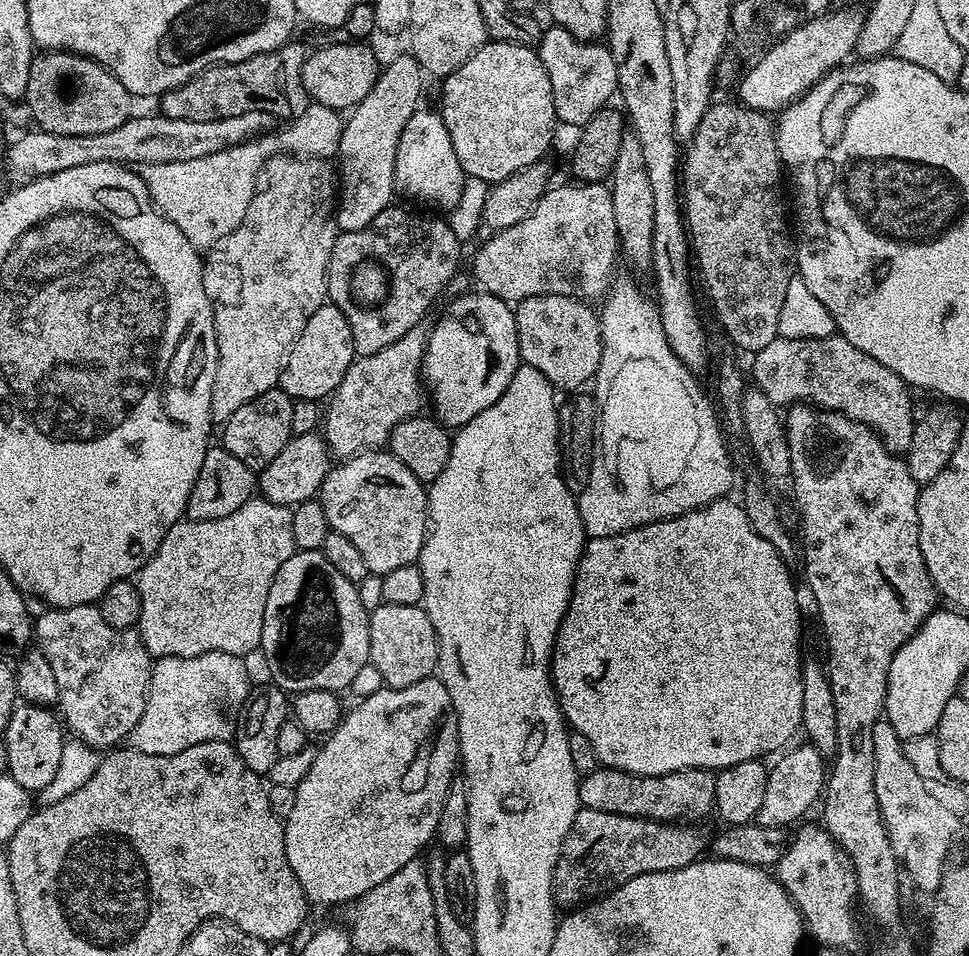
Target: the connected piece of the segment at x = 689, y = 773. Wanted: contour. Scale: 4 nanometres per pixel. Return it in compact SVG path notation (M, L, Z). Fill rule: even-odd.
M597 766L590 774L579 777L580 803L590 810L606 810L610 814L641 816L647 820L674 822L689 812L692 816L704 816L716 807L715 775L706 768L684 768L681 772L667 772L661 776L639 776L633 772L623 772L617 768Z

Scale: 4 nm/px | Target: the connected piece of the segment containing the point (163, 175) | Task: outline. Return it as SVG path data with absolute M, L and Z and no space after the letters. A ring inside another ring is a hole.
M312 102L309 108L293 122L289 128L281 127L271 134L261 134L254 140L248 140L226 150L218 150L218 154L206 154L206 158L190 158L190 162L166 162L165 164L138 164L134 171L146 182L146 190L150 194L152 203L198 250L213 248L222 238L226 238L240 225L242 218L246 218L246 210L250 202L256 197L258 181L262 176L264 163L269 156L277 154L295 154L297 156L319 156L332 158L340 150L340 134L342 116L337 109L327 108Z

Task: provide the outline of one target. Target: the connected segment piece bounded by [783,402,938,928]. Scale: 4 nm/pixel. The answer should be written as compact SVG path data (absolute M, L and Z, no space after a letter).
M801 402L791 405L783 417L784 433L790 446L790 481L792 480L792 492L796 495L796 504L800 507L800 520L804 523L804 548L802 544L802 560L808 563L808 584L812 587L812 596L820 607L820 624L824 627L824 640L828 643L828 660L826 659L826 671L828 681L832 684L834 694L834 706L836 707L836 721L838 722L838 746L836 755L830 762L830 775L826 780L826 787L822 793L822 805L824 804L824 820L822 827L832 835L832 841L840 848L841 852L850 863L850 869L856 882L856 896L864 903L870 915L874 916L882 927L888 928L900 916L896 910L896 886L895 872L892 861L897 857L892 847L888 831L882 818L882 810L878 806L878 794L874 790L874 738L872 727L874 722L881 719L884 712L884 699L888 689L888 675L890 674L890 662L894 662L894 654L907 642L914 633L926 622L926 618L937 607L938 593L932 584L930 574L926 570L926 562L922 558L922 550L918 542L918 498L920 497L921 485L910 478L910 470L907 463L897 453L894 453L884 445L883 440L872 429L857 420L844 416L841 412L831 412L829 408L818 408L814 404Z

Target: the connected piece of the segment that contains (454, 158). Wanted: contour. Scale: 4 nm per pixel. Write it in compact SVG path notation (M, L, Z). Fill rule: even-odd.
M417 110L406 122L398 142L395 187L424 204L441 208L441 213L450 214L458 206L458 198L462 198L465 179L464 167L458 162L458 154L454 154L454 142L450 142L450 130L446 130L439 111Z

